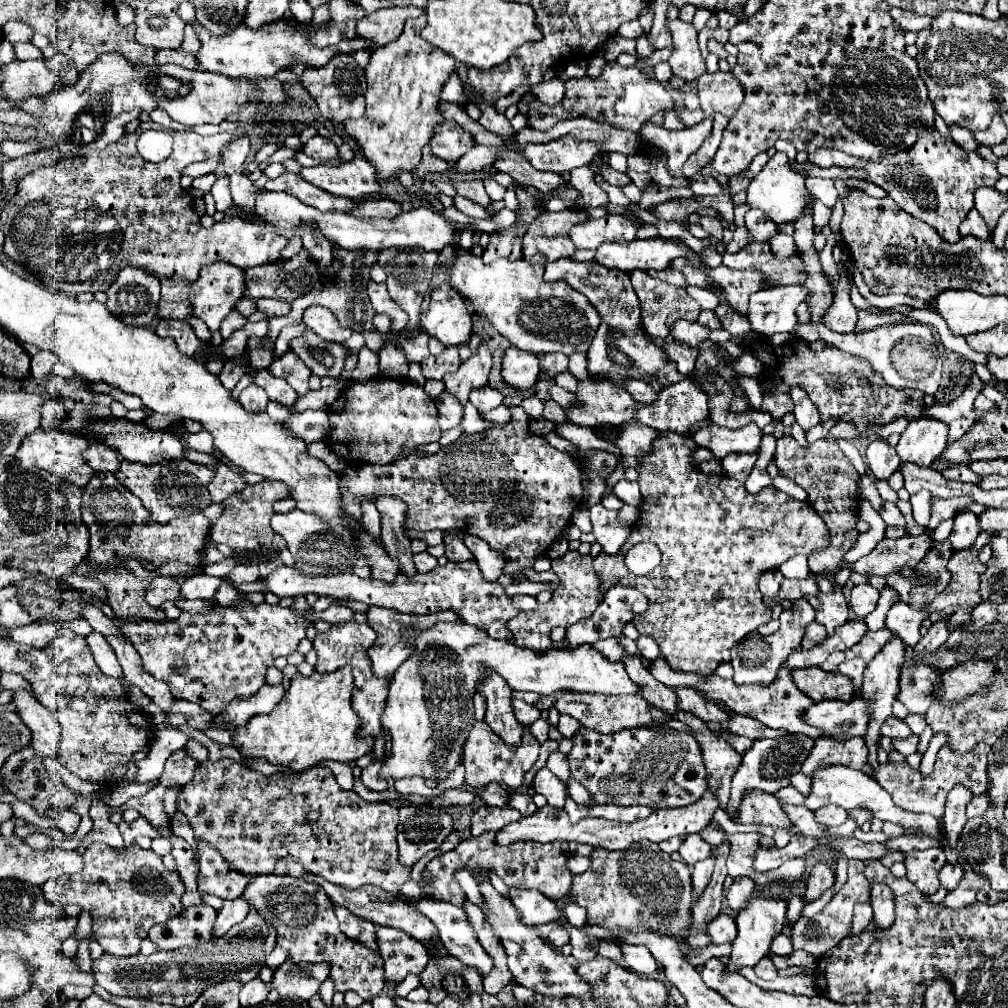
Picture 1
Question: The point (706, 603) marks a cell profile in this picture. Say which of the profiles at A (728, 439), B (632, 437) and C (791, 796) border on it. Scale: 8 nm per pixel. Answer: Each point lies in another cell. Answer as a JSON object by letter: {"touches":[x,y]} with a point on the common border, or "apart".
{"A":{"touches":[694,441]},"B":{"touches":[652,445]},"C":"apart"}

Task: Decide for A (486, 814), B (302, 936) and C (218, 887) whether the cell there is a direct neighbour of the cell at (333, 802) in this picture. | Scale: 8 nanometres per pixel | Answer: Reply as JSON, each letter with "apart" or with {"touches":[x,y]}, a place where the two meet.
{"A":"apart","B":{"touches":[279,875]},"C":{"touches":[224,859]}}

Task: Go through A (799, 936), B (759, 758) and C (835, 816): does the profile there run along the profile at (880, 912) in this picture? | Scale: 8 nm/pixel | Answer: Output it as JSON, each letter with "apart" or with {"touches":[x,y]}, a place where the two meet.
{"A":{"touches":[869,894]},"B":"apart","C":"apart"}

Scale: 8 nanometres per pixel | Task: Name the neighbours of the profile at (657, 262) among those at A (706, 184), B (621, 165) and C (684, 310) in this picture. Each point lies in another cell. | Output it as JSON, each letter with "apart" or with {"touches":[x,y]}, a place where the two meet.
{"A":"apart","B":"apart","C":{"touches":[638,269]}}

